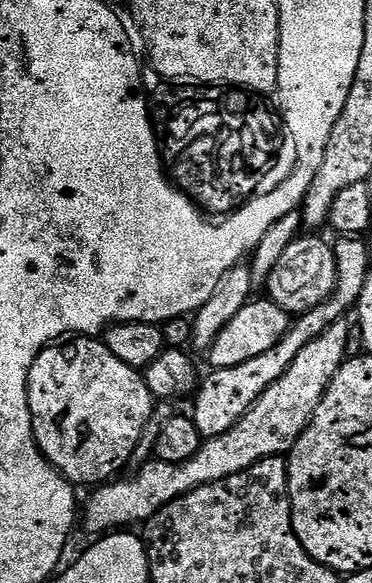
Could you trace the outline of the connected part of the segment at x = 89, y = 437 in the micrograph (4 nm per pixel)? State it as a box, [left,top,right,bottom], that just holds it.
[28,339,154,487]

